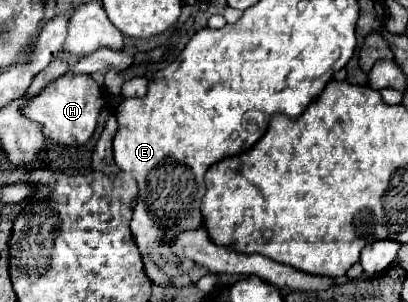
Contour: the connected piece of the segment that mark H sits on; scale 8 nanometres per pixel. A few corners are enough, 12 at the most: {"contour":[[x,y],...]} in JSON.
{"contour":[[63,74],[23,112],[61,144],[85,144],[103,108],[91,74]]}

